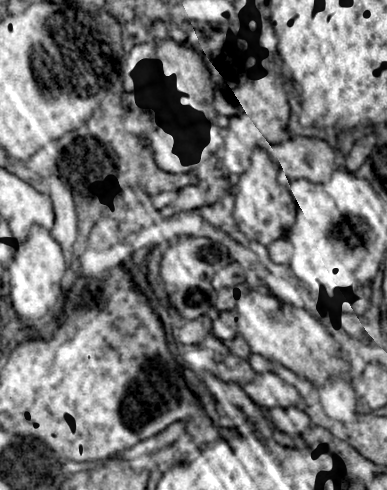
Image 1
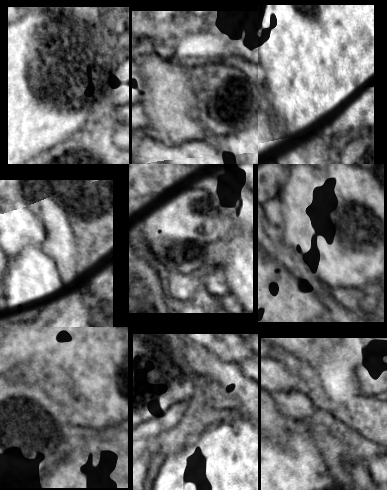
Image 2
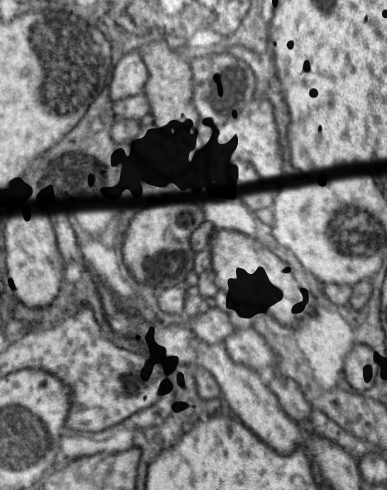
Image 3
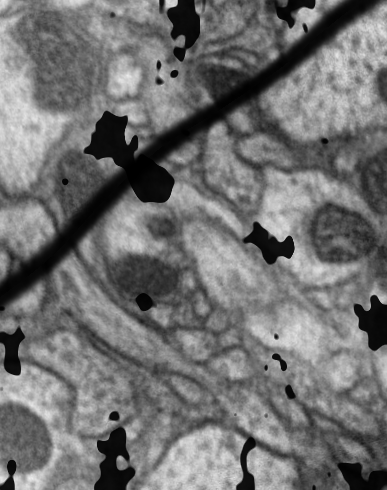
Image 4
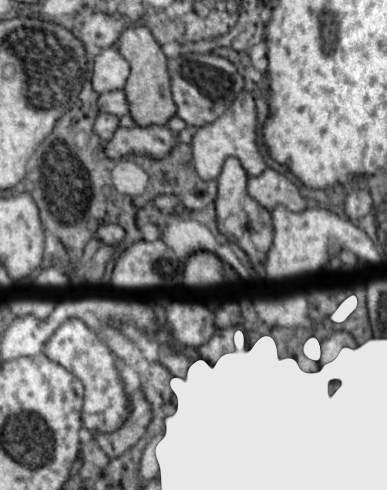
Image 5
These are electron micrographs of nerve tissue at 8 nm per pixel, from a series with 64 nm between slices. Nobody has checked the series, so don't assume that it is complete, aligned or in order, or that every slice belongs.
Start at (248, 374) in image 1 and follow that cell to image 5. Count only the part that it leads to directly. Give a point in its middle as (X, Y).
(192, 324)

